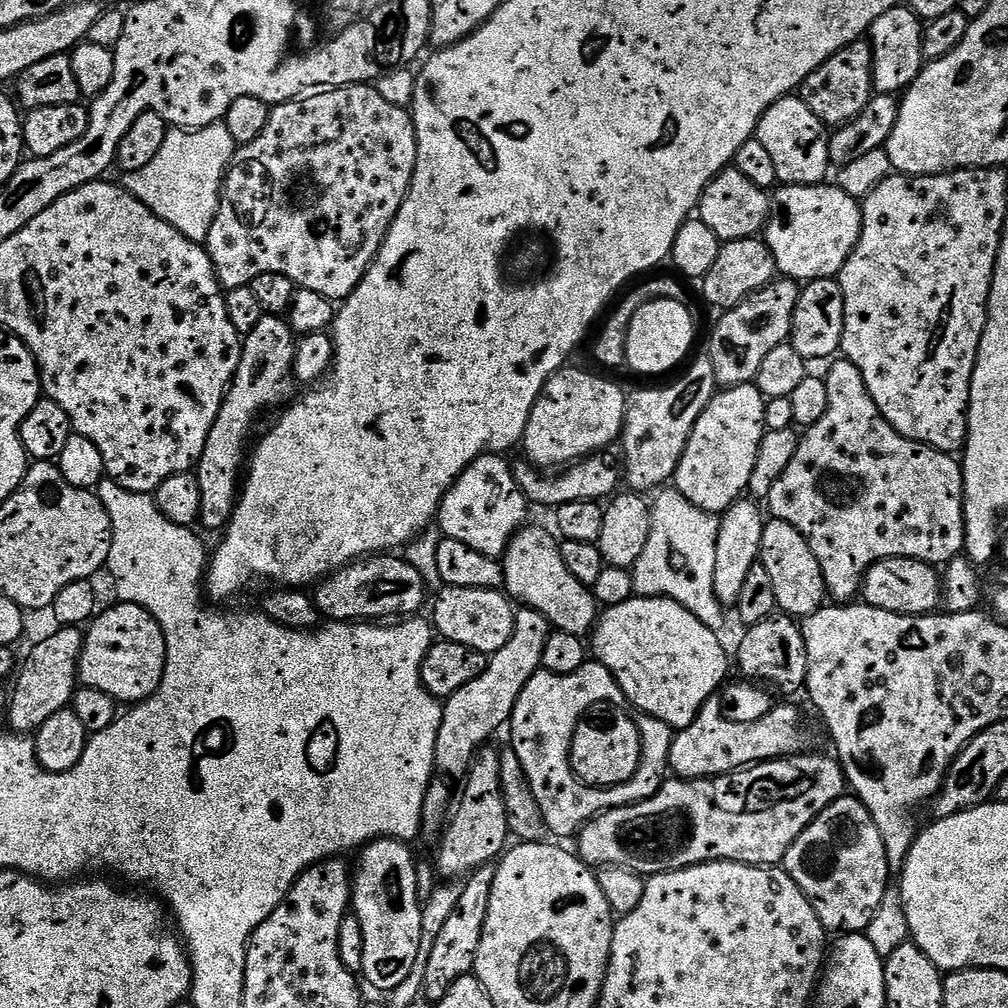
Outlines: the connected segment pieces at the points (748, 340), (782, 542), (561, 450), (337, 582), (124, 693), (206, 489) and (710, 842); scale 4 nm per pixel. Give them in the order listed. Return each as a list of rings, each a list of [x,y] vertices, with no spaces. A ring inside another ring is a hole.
[[[777,278],[721,315],[724,317],[717,322],[712,341],[706,348],[707,355],[712,358],[717,385],[721,389],[753,383],[766,354],[791,337],[794,306],[798,306],[800,290],[801,285],[797,281]]]
[[[772,518],[765,523],[759,563],[764,564],[766,574],[770,574],[776,607],[781,613],[803,618],[825,607],[826,589],[822,566],[818,566],[818,558],[814,558],[814,550],[810,550],[808,540],[798,530],[794,530],[790,522]]]
[[[565,366],[548,379],[526,422],[522,449],[541,470],[560,470],[595,457],[621,439],[626,423],[626,392],[612,380]]]
[[[373,554],[367,558],[353,560],[339,572],[324,577],[314,588],[314,599],[321,617],[332,622],[360,622],[371,618],[376,622],[384,622],[389,618],[412,618],[424,604],[424,576],[412,564],[399,560],[396,554]]]
[[[116,602],[113,608],[99,613],[91,621],[84,638],[84,652],[80,656],[79,683],[86,688],[97,688],[110,694],[117,702],[139,702],[156,693],[156,687],[164,681],[166,666],[166,642],[160,623],[142,606]]]
[[[265,316],[243,341],[236,377],[228,387],[228,395],[225,396],[218,418],[210,430],[210,438],[206,438],[200,462],[194,469],[198,486],[202,490],[199,519],[201,525],[223,530],[232,521],[232,511],[236,508],[238,499],[238,481],[242,476],[241,469],[246,464],[244,443],[247,442],[260,412],[267,408],[279,409],[293,399],[293,381],[284,379],[293,375],[297,343],[297,337],[287,319],[279,316]]]
[[[797,754],[779,760],[766,760],[726,776],[703,780],[665,779],[650,798],[610,808],[589,820],[578,833],[578,855],[589,866],[623,864],[625,868],[647,878],[660,872],[677,872],[712,860],[732,860],[735,864],[776,866],[786,850],[810,826],[819,812],[826,810],[838,797],[845,795],[844,769],[839,759],[828,756]]]

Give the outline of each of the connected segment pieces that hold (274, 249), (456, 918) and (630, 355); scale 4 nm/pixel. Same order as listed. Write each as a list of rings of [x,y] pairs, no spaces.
[[[350,84],[347,88],[320,90],[303,98],[275,105],[269,111],[266,130],[262,130],[262,134],[258,134],[254,142],[237,147],[228,174],[224,178],[224,186],[220,193],[220,209],[206,241],[208,257],[212,259],[212,265],[216,268],[220,287],[225,290],[246,288],[254,278],[258,278],[258,274],[286,274],[286,278],[295,282],[297,289],[305,288],[314,294],[322,294],[333,302],[347,300],[362,282],[368,267],[375,262],[376,255],[380,253],[380,248],[388,237],[390,226],[412,185],[417,158],[418,142],[411,111],[408,108],[390,106],[390,102],[386,102],[386,98],[382,98],[382,94],[378,94],[378,90],[372,84]]]
[[[485,866],[471,873],[466,882],[468,885],[463,885],[459,907],[453,910],[445,926],[442,927],[434,950],[431,951],[430,962],[426,965],[426,978],[422,992],[424,996],[429,996],[429,1001],[441,1000],[454,981],[469,975],[475,969],[478,946],[482,942],[482,930],[488,913],[488,899],[495,877],[495,867]]]
[[[651,300],[634,314],[630,322],[630,330],[626,334],[626,364],[640,376],[660,376],[663,372],[672,372],[684,359],[689,359],[688,351],[696,340],[696,324],[692,321],[693,309],[682,302],[673,300]]]

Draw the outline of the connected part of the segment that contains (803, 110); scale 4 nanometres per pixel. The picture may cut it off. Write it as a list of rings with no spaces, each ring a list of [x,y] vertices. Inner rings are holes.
[[[799,95],[783,96],[766,114],[762,116],[756,127],[754,137],[762,142],[762,147],[772,156],[774,166],[778,170],[778,181],[781,185],[804,186],[807,184],[823,184],[829,179],[828,168],[833,167],[828,145],[829,129],[806,106]]]

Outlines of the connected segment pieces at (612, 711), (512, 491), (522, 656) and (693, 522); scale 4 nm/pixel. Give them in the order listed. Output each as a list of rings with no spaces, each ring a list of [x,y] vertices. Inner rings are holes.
[[[592,702],[588,704],[580,716],[576,718],[576,724],[572,730],[578,730],[568,740],[566,750],[566,762],[572,764],[572,780],[582,780],[584,786],[596,792],[614,792],[622,786],[632,786],[642,772],[644,760],[646,760],[646,746],[644,736],[640,736],[640,730],[634,722],[634,711],[630,714],[630,706],[618,704],[618,702]]]
[[[500,454],[480,456],[457,479],[450,491],[444,495],[444,501],[440,504],[438,513],[438,525],[444,531],[443,535],[449,540],[466,542],[468,546],[474,546],[480,554],[503,557],[508,550],[508,544],[513,536],[529,523],[528,508],[530,501],[524,495],[524,491],[518,486],[513,465],[507,464],[505,457]]]
[[[521,607],[516,614],[514,634],[502,650],[491,653],[488,669],[462,690],[443,701],[442,726],[436,743],[436,766],[442,773],[463,777],[471,769],[482,746],[512,719],[512,711],[535,672],[541,671],[548,645],[550,625],[541,612]]]
[[[668,486],[655,493],[656,501],[651,501],[652,525],[650,538],[646,542],[646,550],[642,550],[642,558],[638,558],[635,568],[631,569],[636,595],[665,596],[668,600],[678,602],[690,610],[707,628],[723,629],[725,605],[720,603],[714,592],[714,560],[718,546],[718,530],[720,521],[713,513],[703,512],[698,506],[689,502],[675,487]]]

